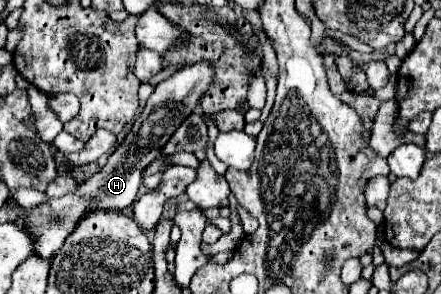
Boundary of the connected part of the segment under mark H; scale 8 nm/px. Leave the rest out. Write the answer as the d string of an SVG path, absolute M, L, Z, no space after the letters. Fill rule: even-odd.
M205 61L175 71L169 79L161 81L155 87L141 115L133 121L131 131L127 133L123 143L119 143L117 149L109 155L103 169L79 181L79 187L71 191L71 195L63 195L61 199L47 199L43 205L31 207L27 209L27 213L23 211L23 215L19 215L19 221L23 221L25 231L33 231L35 235L35 255L41 259L53 259L53 255L67 239L67 233L75 229L75 223L83 219L87 211L123 211L131 207L137 199L143 171L161 155L161 149L177 131L177 127L187 119L187 115L191 115L199 107L199 99L211 85L211 81L213 67Z

